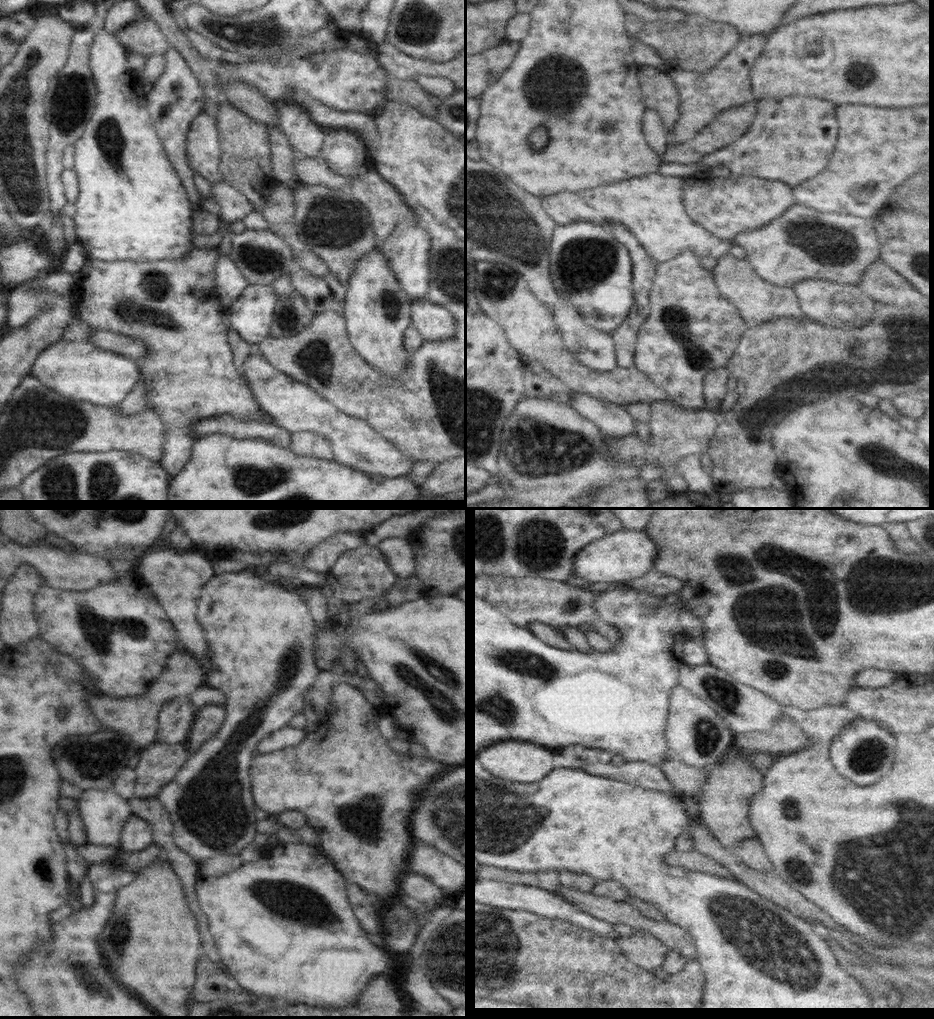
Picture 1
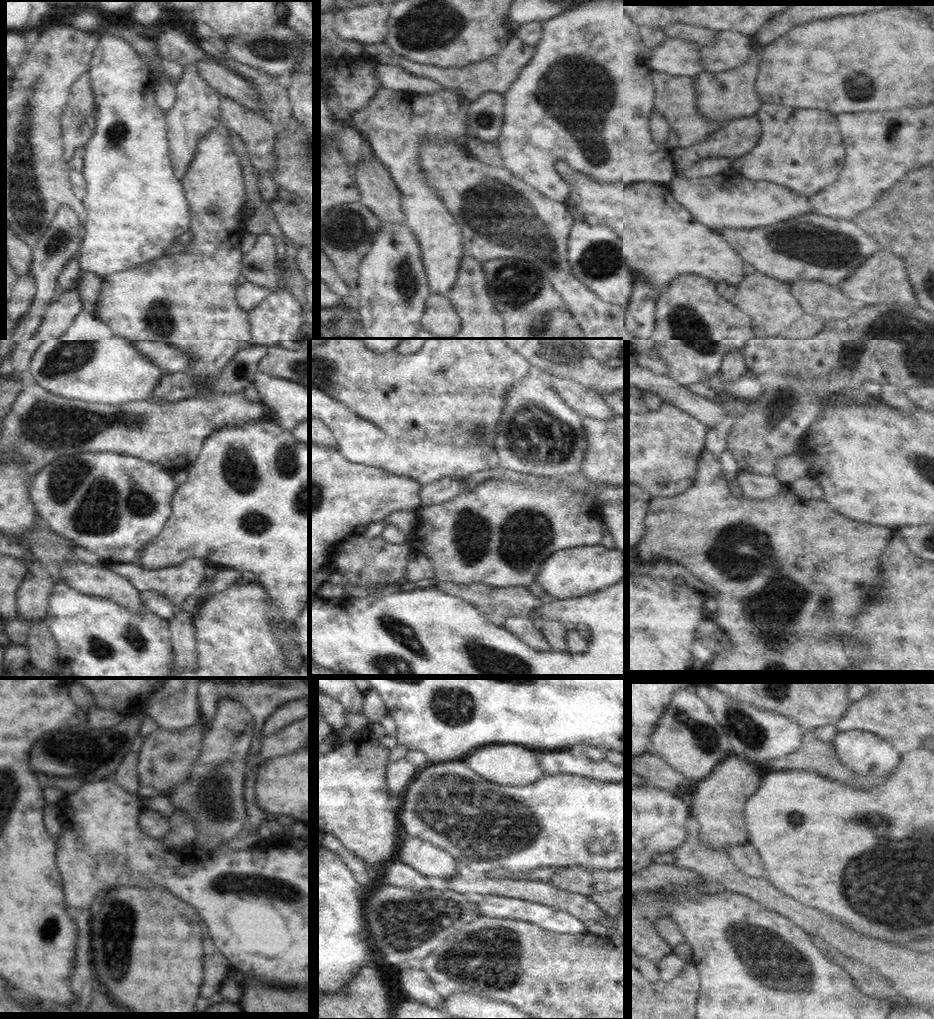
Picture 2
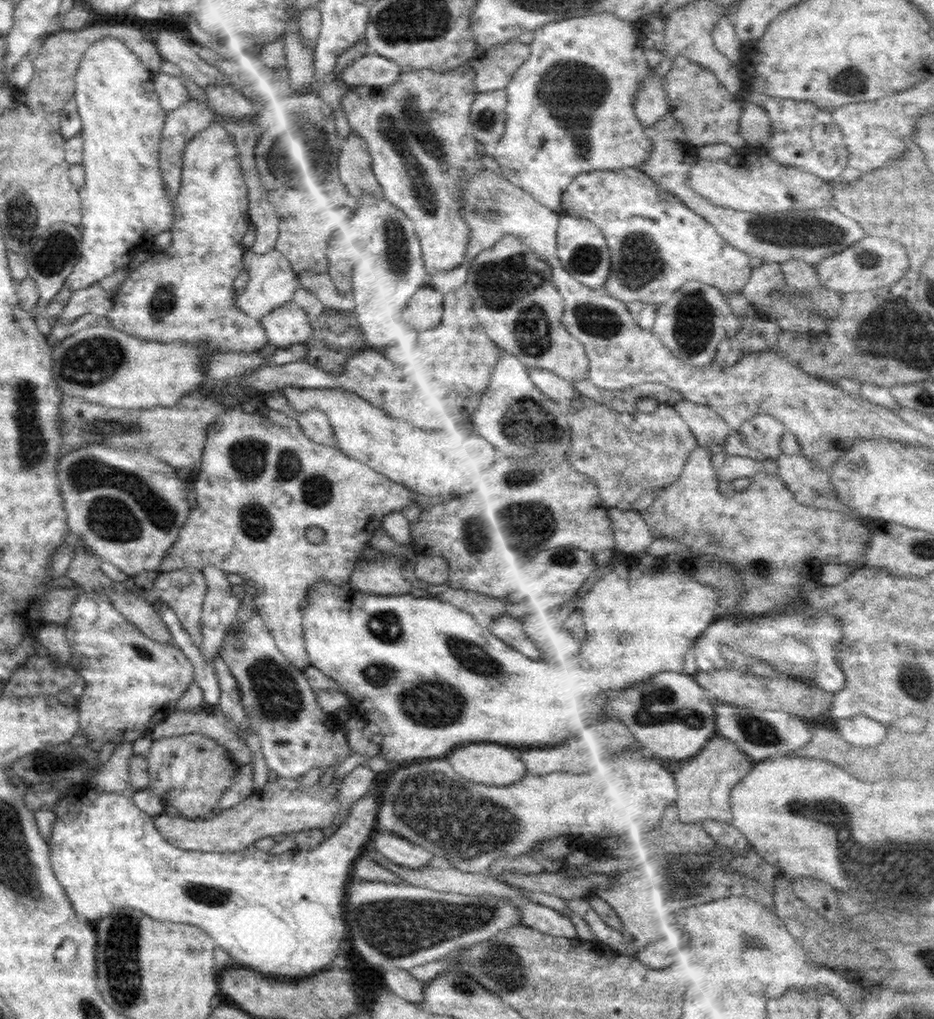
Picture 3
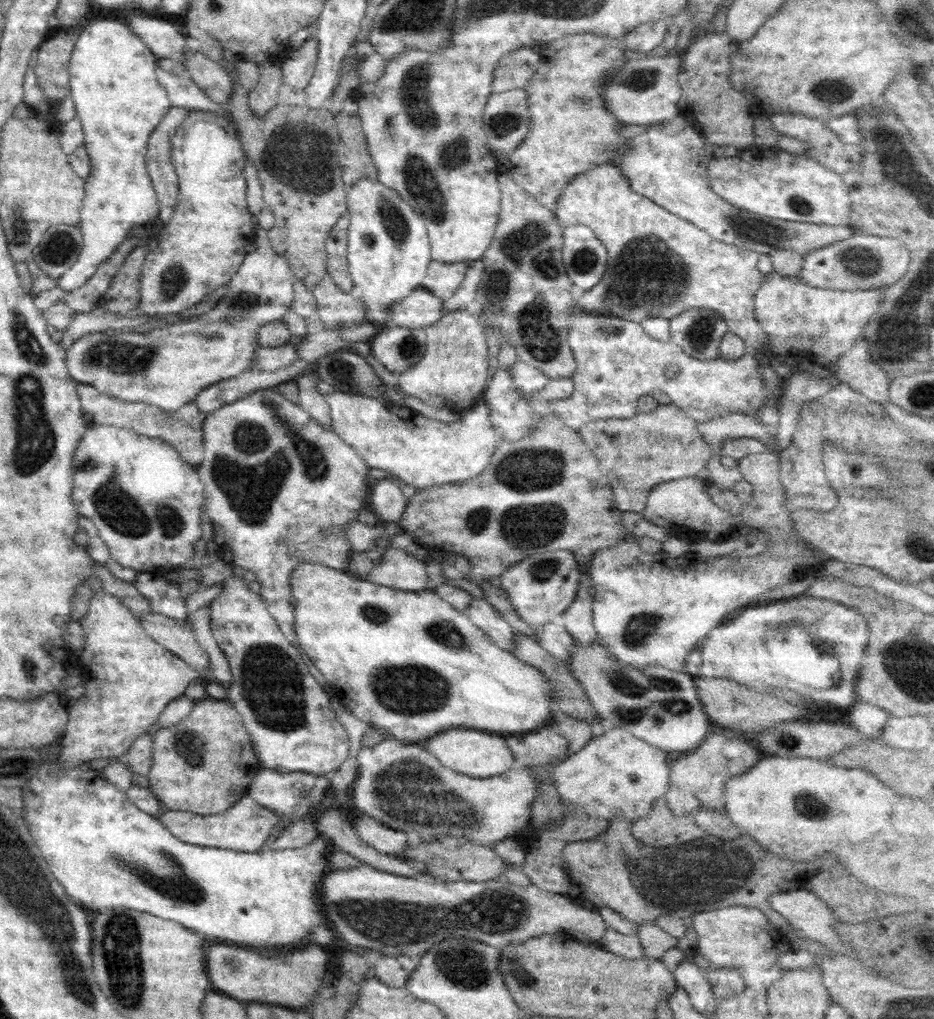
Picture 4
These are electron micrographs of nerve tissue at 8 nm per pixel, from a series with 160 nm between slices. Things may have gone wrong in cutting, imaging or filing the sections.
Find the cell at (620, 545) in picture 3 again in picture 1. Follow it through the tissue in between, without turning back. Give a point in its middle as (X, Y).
(553, 456)

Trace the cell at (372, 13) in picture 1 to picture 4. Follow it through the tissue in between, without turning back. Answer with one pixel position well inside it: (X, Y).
(340, 23)

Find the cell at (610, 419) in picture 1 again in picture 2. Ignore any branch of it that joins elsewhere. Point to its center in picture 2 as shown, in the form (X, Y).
(586, 401)

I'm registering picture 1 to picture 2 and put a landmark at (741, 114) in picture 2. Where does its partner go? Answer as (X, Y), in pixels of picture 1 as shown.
(735, 106)

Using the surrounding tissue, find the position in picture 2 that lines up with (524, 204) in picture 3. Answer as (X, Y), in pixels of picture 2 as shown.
(535, 206)

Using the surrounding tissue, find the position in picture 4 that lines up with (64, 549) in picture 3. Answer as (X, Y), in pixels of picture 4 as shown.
(62, 544)

